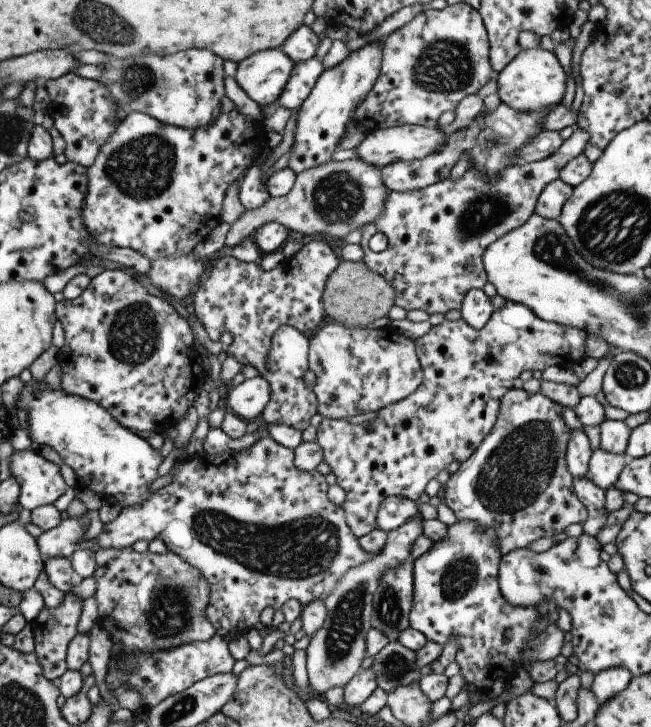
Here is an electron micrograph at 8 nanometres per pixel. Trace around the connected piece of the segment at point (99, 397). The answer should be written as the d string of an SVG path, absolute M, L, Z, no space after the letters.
M104 269L78 297L56 302L54 313L64 332L63 345L56 357L61 368L61 390L96 402L130 431L159 433L175 425L202 390L207 376L188 323L169 301L149 294L133 275L123 270Z

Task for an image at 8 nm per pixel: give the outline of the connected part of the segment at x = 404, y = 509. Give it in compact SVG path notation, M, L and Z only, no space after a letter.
M388 496L382 500L375 512L375 529L389 532L399 528L407 520L423 520L417 502L401 496Z

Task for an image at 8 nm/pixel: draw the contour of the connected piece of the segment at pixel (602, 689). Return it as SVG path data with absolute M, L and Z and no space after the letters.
M607 668L595 675L589 690L591 690L597 706L607 702L615 694L623 692L629 685L631 678L632 676L625 668Z

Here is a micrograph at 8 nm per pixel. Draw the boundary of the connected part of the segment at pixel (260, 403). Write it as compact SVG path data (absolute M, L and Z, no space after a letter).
M261 375L243 379L235 385L227 396L226 407L235 416L243 420L251 420L262 414L269 400L269 384Z

